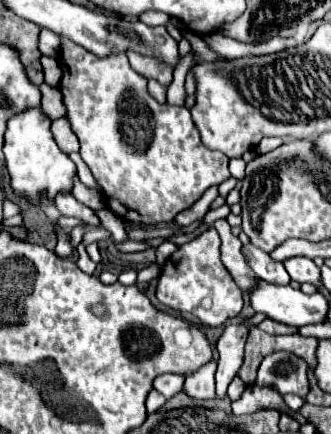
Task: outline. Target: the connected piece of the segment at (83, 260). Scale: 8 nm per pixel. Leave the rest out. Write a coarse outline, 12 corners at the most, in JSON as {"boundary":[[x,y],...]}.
{"boundary":[[82,243],[77,246],[78,267],[92,275],[96,269]]}

